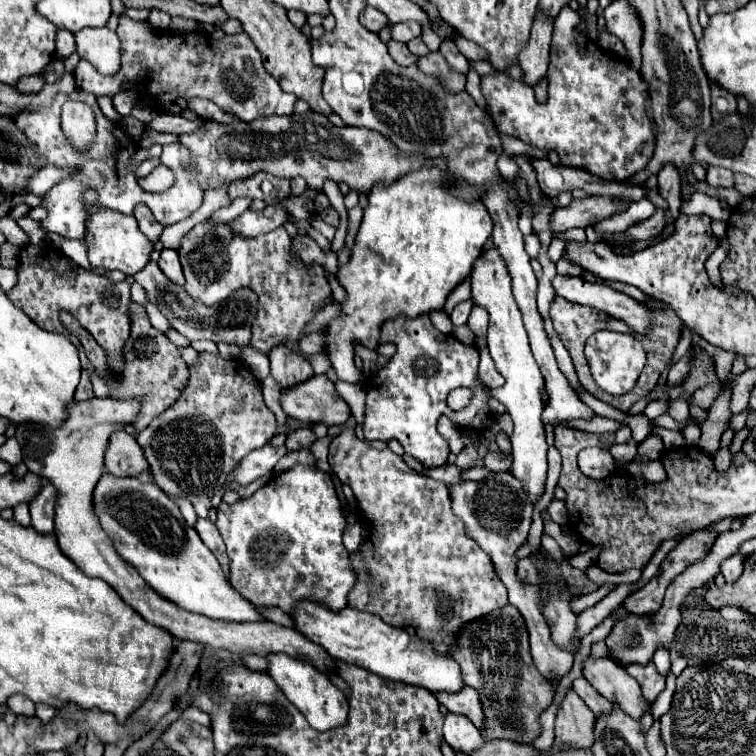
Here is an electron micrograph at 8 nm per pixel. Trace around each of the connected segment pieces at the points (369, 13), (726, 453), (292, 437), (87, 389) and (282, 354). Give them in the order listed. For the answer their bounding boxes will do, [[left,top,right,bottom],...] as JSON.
[[360,7,388,33],[714,446,730,471],[286,429,316,451],[74,370,94,401],[270,345,314,389]]

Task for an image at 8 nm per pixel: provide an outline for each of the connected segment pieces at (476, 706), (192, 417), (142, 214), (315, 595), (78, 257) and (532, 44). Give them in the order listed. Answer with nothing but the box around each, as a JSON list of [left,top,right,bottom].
[[434,687,482,727],[136,353,276,517],[134,203,164,243],[216,465,356,613],[48,233,88,267],[518,13,552,87]]

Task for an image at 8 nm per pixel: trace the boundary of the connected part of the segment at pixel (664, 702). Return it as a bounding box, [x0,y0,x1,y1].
[652,672,676,720]

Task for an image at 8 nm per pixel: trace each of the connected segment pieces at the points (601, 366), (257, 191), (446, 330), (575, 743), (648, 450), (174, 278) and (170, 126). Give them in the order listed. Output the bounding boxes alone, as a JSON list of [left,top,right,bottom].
[[586,331,646,395],[228,173,290,199],[430,311,452,335],[550,689,596,753],[638,435,664,461],[158,249,184,285],[148,115,204,133]]

